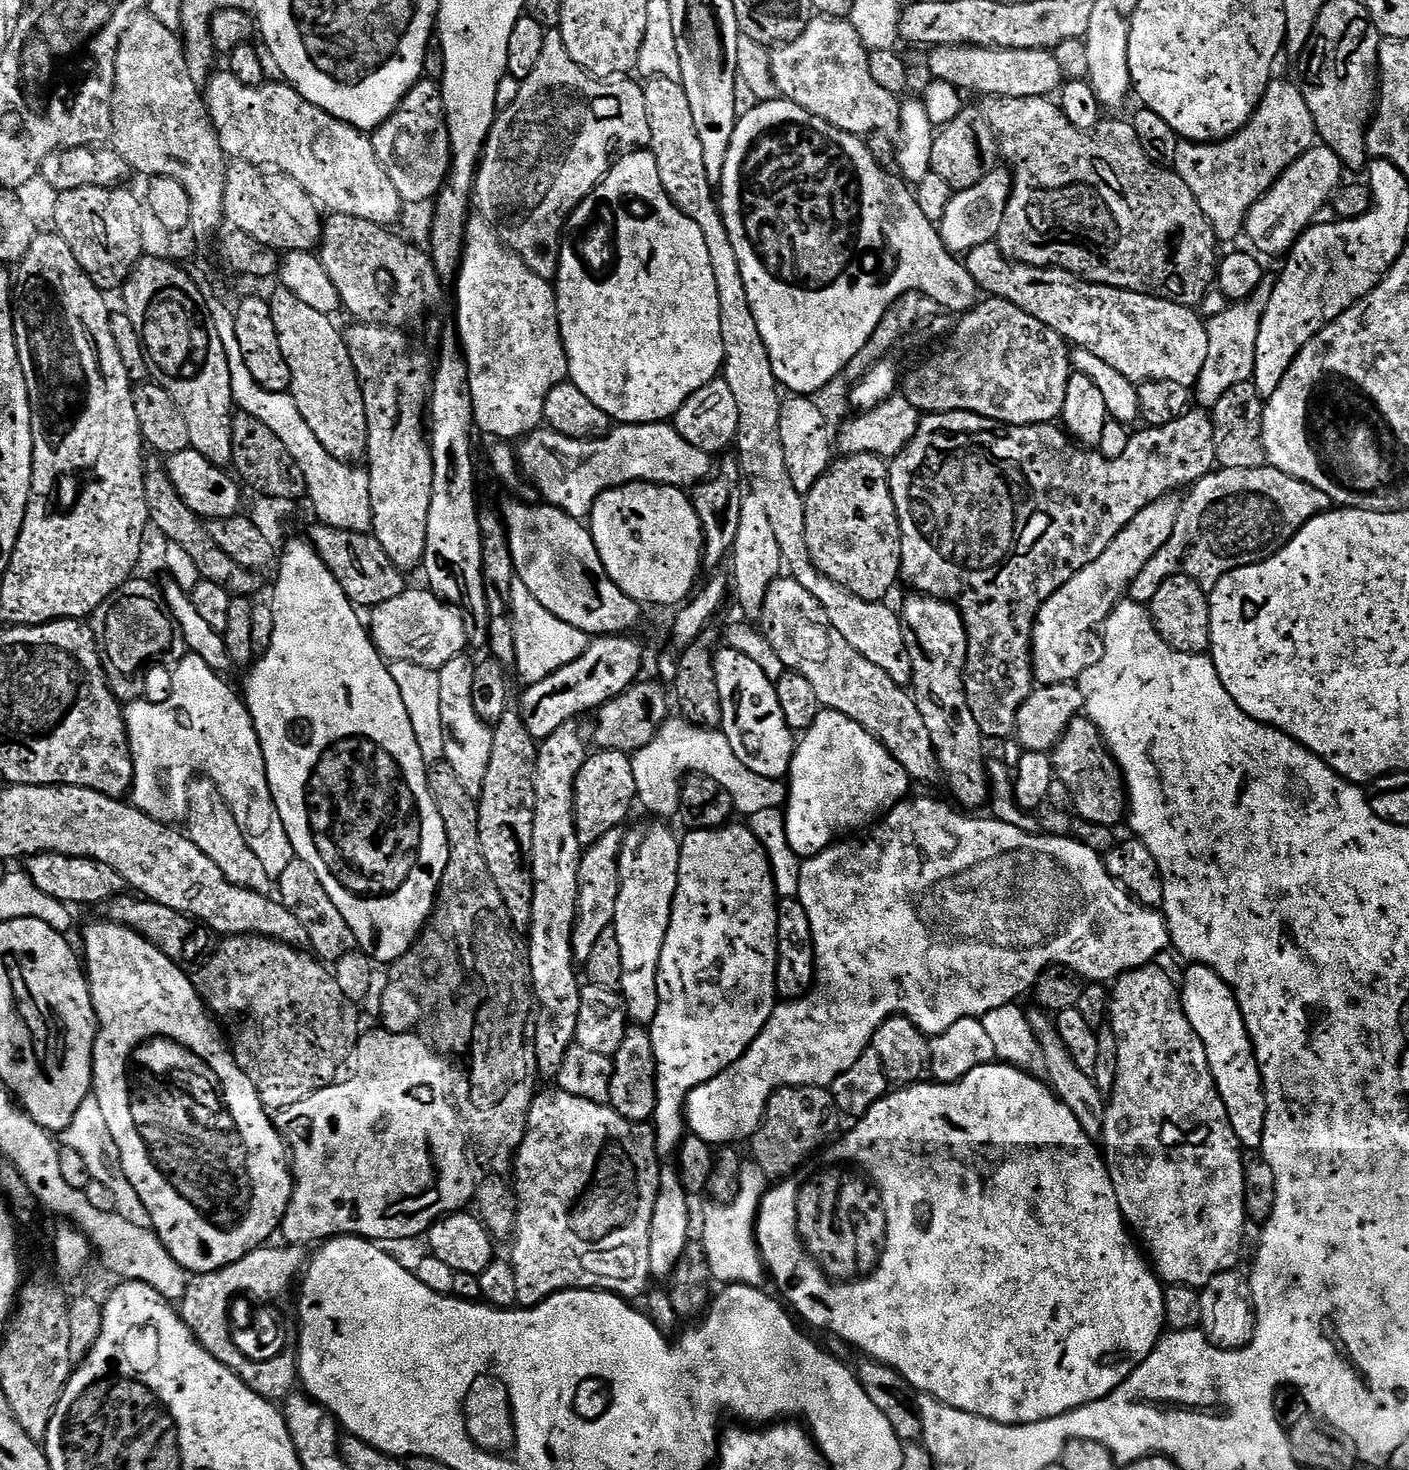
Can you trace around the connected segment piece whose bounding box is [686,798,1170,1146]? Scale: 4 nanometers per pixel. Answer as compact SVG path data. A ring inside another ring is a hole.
M908 798L897 804L871 831L864 834L869 836L861 835L859 838L848 838L831 844L826 850L803 861L798 899L806 910L806 918L810 918L810 930L814 938L816 978L812 982L812 988L807 996L799 1000L777 1003L766 1026L760 1031L758 1038L754 1038L746 1054L742 1054L738 1062L734 1062L726 1070L710 1078L710 1082L698 1086L688 1095L686 1128L691 1135L702 1138L713 1146L732 1146L737 1143L736 1139L751 1141L764 1120L768 1099L776 1089L828 1088L838 1078L838 1074L846 1074L846 1070L850 1070L850 1066L854 1066L854 1062L862 1058L862 1054L872 1043L874 1030L878 1030L878 1026L882 1026L882 1022L892 1016L910 1018L914 1026L918 1026L925 1036L931 1038L950 1030L950 1026L954 1026L954 1022L962 1018L981 1018L990 1010L1019 1001L1023 992L1033 991L1042 970L1051 964L1065 964L1088 982L1112 982L1124 972L1149 967L1155 961L1152 959L1164 947L1169 947L1168 923L1164 921L1163 915L1157 909L1145 908L1132 899L1108 873L1101 853L1082 846L1068 836L1031 836L1018 830L1018 826L1006 826L1006 822L991 818L971 820L968 817L971 815L957 810L951 803L948 805L940 800L912 799Z

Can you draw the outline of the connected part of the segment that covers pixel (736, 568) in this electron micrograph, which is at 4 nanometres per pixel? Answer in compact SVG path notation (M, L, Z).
M746 498L741 501L738 534L730 553L730 564L731 560L732 588L734 592L736 590L738 604L747 619L757 619L765 602L766 590L781 575L784 566L766 510L757 500Z

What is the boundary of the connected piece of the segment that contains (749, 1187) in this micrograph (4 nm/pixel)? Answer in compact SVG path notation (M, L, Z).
M744 1162L740 1165L738 1194L734 1194L728 1204L709 1203L709 1208L704 1212L704 1221L700 1224L698 1240L704 1246L713 1281L724 1286L745 1284L751 1288L765 1287L766 1269L760 1256L760 1247L756 1244L756 1216L760 1213L760 1203L769 1192L770 1178L762 1166L755 1162Z

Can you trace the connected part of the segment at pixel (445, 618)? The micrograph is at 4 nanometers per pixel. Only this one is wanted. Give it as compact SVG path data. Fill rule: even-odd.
M405 587L398 598L390 598L390 602L371 609L372 645L385 661L401 660L438 670L446 666L450 658L461 655L469 647L468 629L465 617L457 609L437 598L431 590L421 588Z

